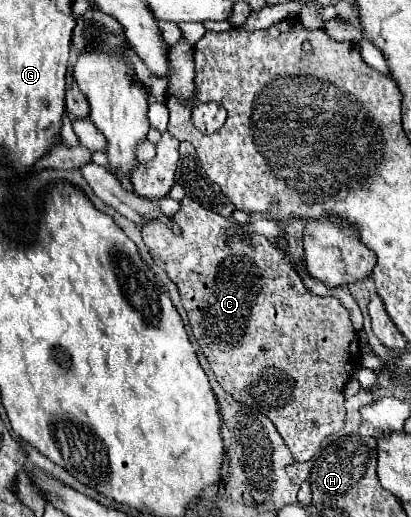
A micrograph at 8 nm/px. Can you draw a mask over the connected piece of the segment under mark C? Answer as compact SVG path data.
M184 197L182 209L174 215L174 221L180 227L178 233L162 223L146 223L142 227L142 237L154 263L178 285L192 333L210 369L230 395L254 411L264 411L264 415L272 419L298 461L308 461L318 451L324 437L344 427L344 387L360 357L350 311L336 297L312 295L290 259L264 235L248 233L188 197Z

